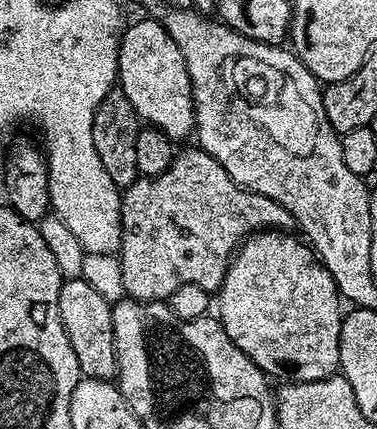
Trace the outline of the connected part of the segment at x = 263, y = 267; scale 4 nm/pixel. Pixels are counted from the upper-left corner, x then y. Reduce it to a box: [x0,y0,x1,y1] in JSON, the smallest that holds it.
[216,230,344,384]

